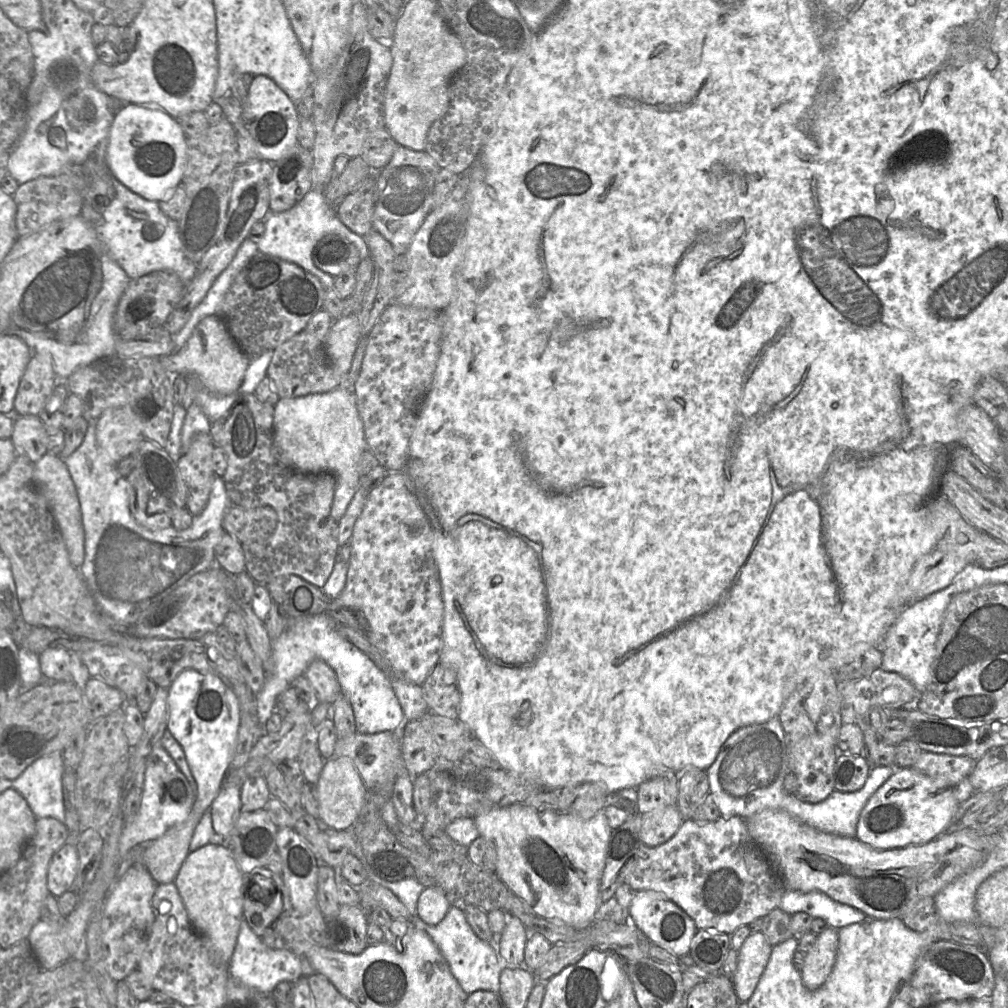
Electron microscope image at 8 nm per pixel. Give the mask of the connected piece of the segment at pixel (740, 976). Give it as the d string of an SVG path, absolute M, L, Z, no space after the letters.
M762 932L751 933L738 951L738 962L732 978L737 998L748 1002L770 959L772 946Z

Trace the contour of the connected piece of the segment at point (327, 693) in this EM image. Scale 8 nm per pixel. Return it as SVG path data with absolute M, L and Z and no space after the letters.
M323 660L312 661L303 674L309 681L319 702L332 705L342 694L342 689L333 669Z

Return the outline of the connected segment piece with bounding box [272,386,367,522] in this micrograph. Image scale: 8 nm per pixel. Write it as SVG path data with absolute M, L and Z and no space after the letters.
M346 386L295 398L280 398L274 406L272 453L285 467L305 473L333 473L336 491L331 514L338 522L359 488L359 460L367 449L364 426L359 415L355 393Z

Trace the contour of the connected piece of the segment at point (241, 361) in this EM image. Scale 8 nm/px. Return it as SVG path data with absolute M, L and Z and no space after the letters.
M215 315L207 316L198 323L186 345L178 353L156 358L166 372L196 375L209 392L217 395L236 392L243 382L250 362L230 335L222 317Z

